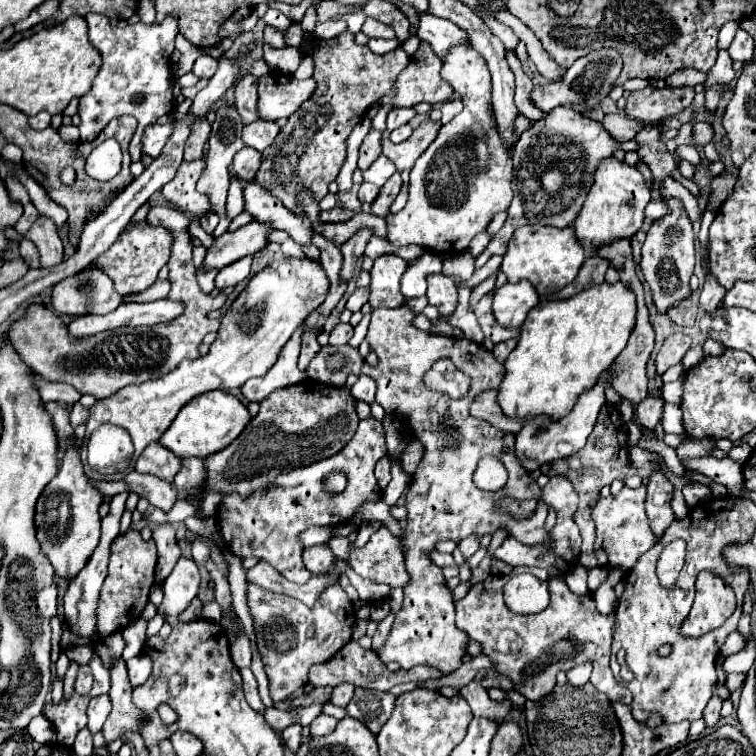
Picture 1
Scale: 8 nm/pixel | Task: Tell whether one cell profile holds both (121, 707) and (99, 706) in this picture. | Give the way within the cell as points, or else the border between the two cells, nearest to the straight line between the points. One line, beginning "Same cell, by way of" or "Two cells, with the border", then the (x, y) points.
Two cells, with the border (101, 731), (111, 711), (111, 699), (109, 694)

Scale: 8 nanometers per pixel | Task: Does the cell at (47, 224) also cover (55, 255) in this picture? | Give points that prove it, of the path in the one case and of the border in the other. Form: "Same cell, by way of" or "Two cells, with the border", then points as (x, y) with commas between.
Same cell, by way of (51, 240)

